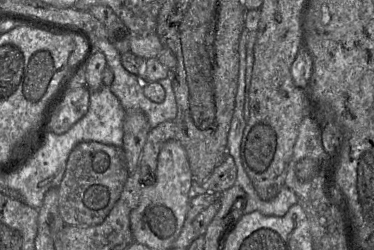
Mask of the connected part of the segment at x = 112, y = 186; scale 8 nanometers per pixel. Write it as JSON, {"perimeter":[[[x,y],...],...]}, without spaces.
{"perimeter":[[[94,141],[77,144],[69,154],[63,179],[58,187],[58,211],[66,225],[94,226],[102,223],[129,177],[124,151]]]}

